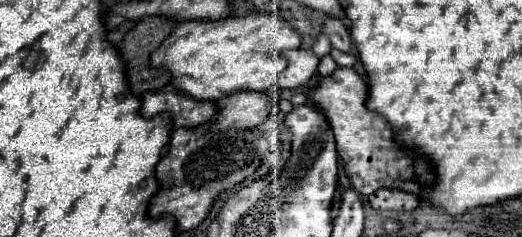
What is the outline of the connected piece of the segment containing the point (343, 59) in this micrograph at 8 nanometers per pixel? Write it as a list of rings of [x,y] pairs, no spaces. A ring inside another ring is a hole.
[[[336,48],[330,50],[330,56],[334,58],[334,62],[336,62],[340,68],[354,66],[354,62],[356,62],[356,56],[354,56],[354,54],[350,54],[350,52],[340,52],[340,50],[336,50]]]

